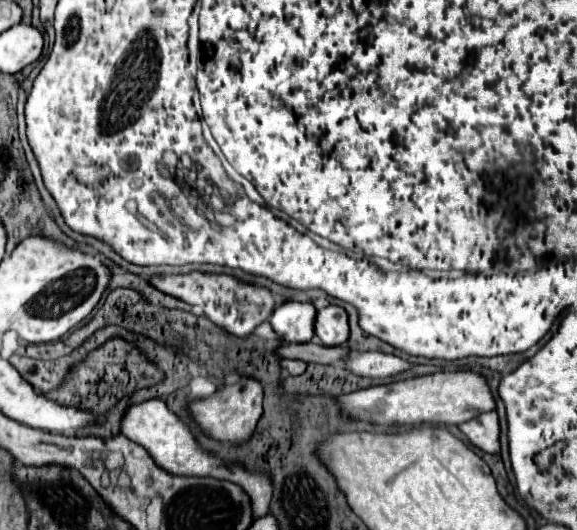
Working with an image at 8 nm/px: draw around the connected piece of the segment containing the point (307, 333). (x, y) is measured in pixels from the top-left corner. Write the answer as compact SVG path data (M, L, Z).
M285 302L271 314L269 324L283 342L309 342L313 338L313 312L311 302Z

